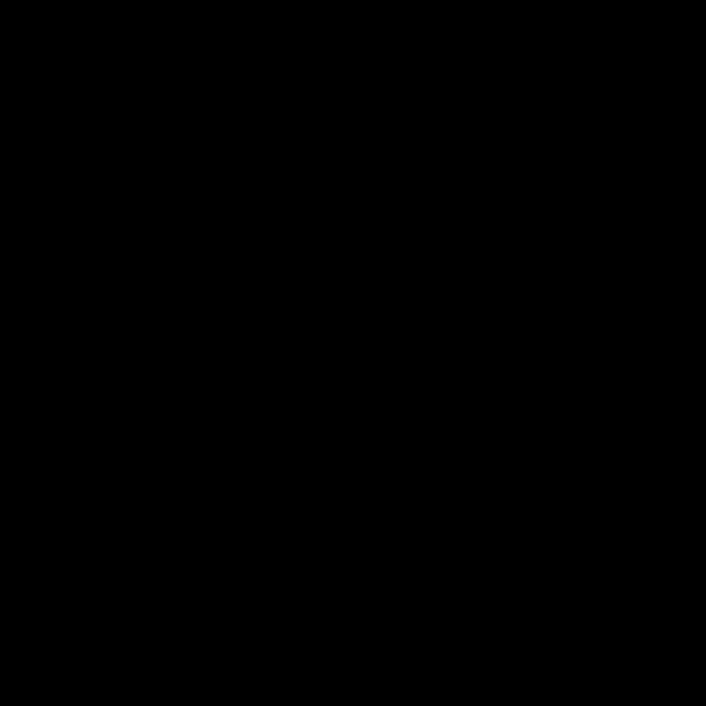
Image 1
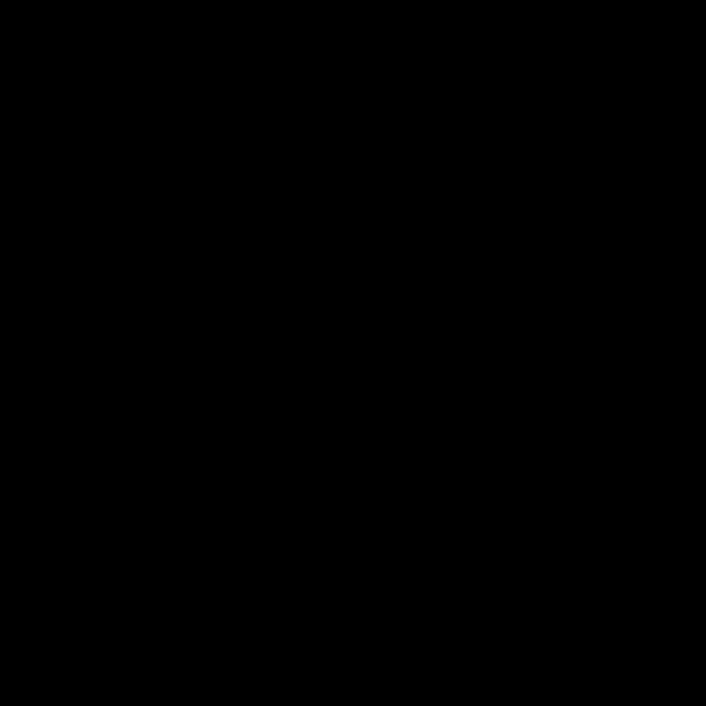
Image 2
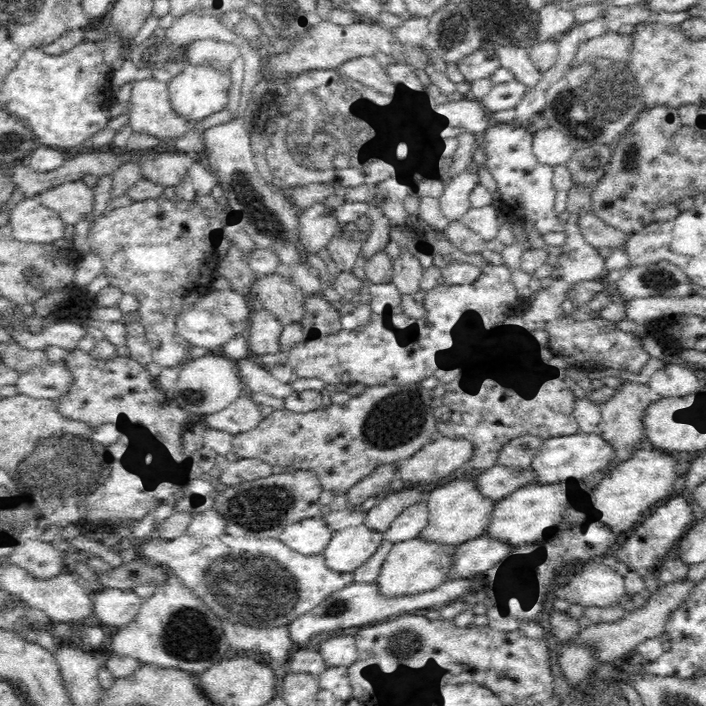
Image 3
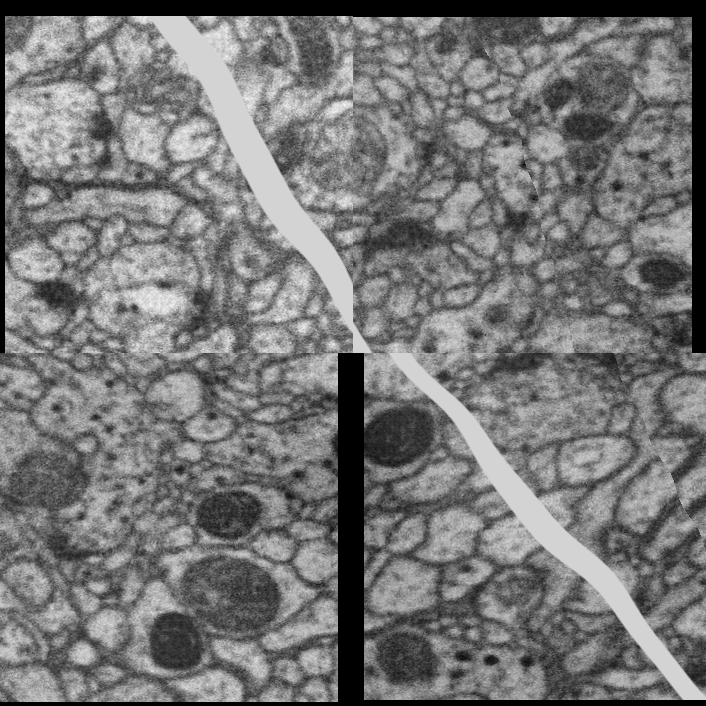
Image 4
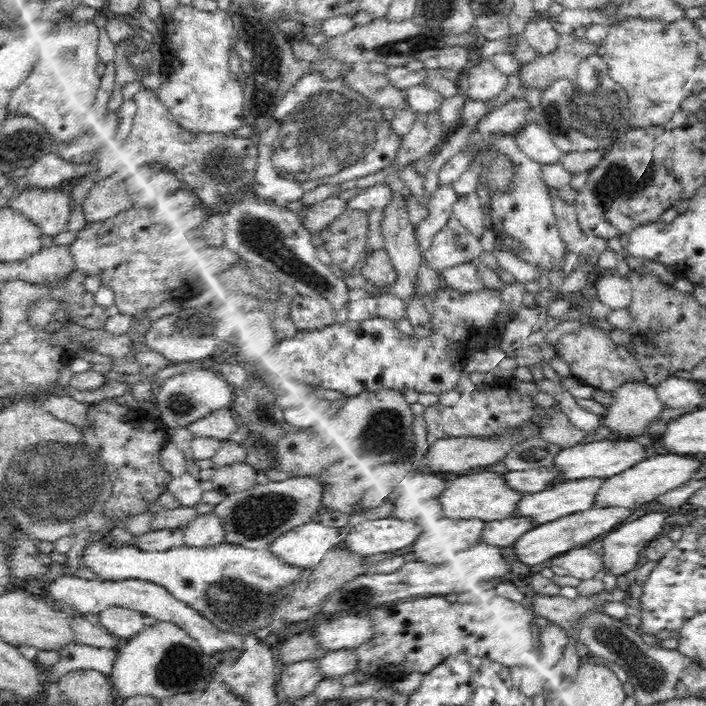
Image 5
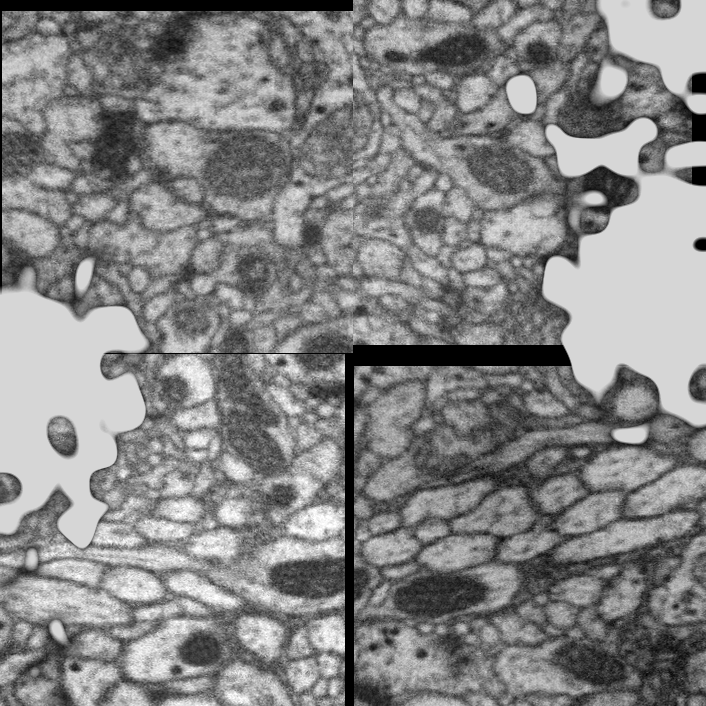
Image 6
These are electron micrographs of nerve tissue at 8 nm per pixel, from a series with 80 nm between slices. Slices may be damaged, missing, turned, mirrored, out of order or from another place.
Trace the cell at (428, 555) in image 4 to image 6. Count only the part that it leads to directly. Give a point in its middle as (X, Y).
(506, 513)

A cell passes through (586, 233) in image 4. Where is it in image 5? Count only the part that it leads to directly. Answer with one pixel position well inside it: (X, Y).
(569, 228)

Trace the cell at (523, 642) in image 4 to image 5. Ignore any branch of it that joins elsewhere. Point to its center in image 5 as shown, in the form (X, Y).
(547, 541)

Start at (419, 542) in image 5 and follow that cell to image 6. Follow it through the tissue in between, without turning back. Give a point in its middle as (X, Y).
(450, 554)

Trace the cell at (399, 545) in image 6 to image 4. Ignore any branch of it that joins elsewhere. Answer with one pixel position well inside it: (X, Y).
(317, 562)

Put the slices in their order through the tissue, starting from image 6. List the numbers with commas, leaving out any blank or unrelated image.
6, 5, 3, 4

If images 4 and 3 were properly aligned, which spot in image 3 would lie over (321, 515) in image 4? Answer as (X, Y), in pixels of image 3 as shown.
(347, 502)

